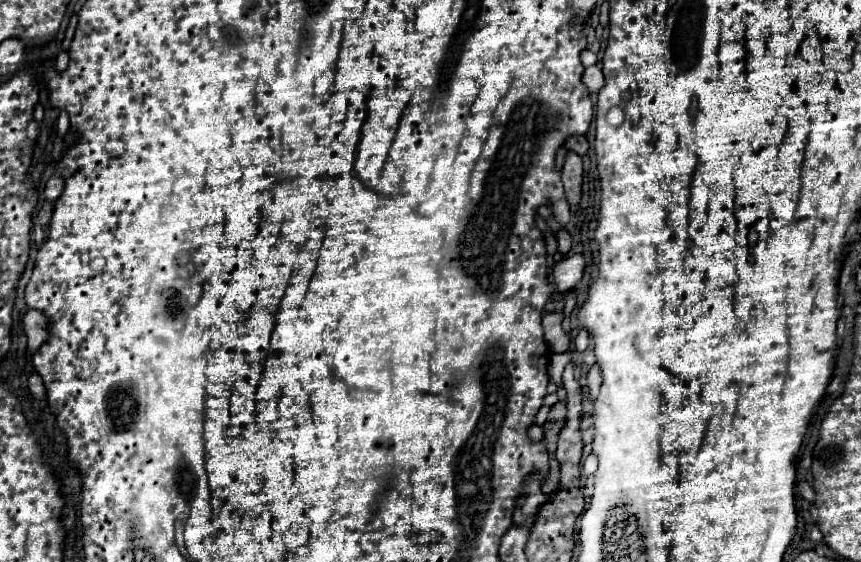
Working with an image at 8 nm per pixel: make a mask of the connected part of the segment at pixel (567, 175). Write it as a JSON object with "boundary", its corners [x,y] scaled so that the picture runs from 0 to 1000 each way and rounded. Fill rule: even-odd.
{"boundary":[[[667,269],[660,272],[655,301],[653,301],[653,326],[657,336],[657,351],[662,365],[671,365],[676,351],[676,283]]]}

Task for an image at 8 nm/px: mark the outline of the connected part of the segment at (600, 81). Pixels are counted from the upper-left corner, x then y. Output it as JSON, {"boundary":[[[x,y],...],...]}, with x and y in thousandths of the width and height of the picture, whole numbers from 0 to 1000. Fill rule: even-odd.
{"boundary":[[[695,116],[681,119],[681,126],[676,133],[676,144],[685,158],[685,165],[695,165],[702,155],[702,137],[699,137],[699,126],[697,126]]]}

